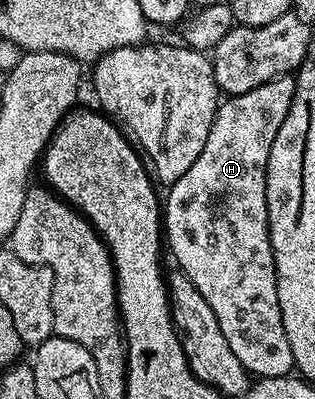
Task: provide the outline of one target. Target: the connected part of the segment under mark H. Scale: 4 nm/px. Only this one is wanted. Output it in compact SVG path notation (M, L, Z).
M293 75L277 76L275 80L264 82L264 86L256 86L256 90L248 90L239 96L231 96L223 99L218 105L218 113L212 122L212 130L208 134L208 142L204 142L204 150L192 166L188 166L188 174L180 178L174 184L169 185L167 196L164 196L164 240L170 243L170 252L174 255L177 267L200 290L204 302L212 306L212 314L216 314L216 322L220 322L220 330L224 330L224 338L228 338L228 346L232 346L232 354L240 358L240 362L246 367L247 373L255 377L263 376L289 376L295 371L292 358L292 346L288 346L288 334L284 330L284 318L280 314L280 302L278 301L278 283L276 282L276 266L274 255L270 245L270 223L268 222L268 206L266 205L266 167L268 166L268 154L272 150L272 142L276 142L276 134L292 106L294 97Z

